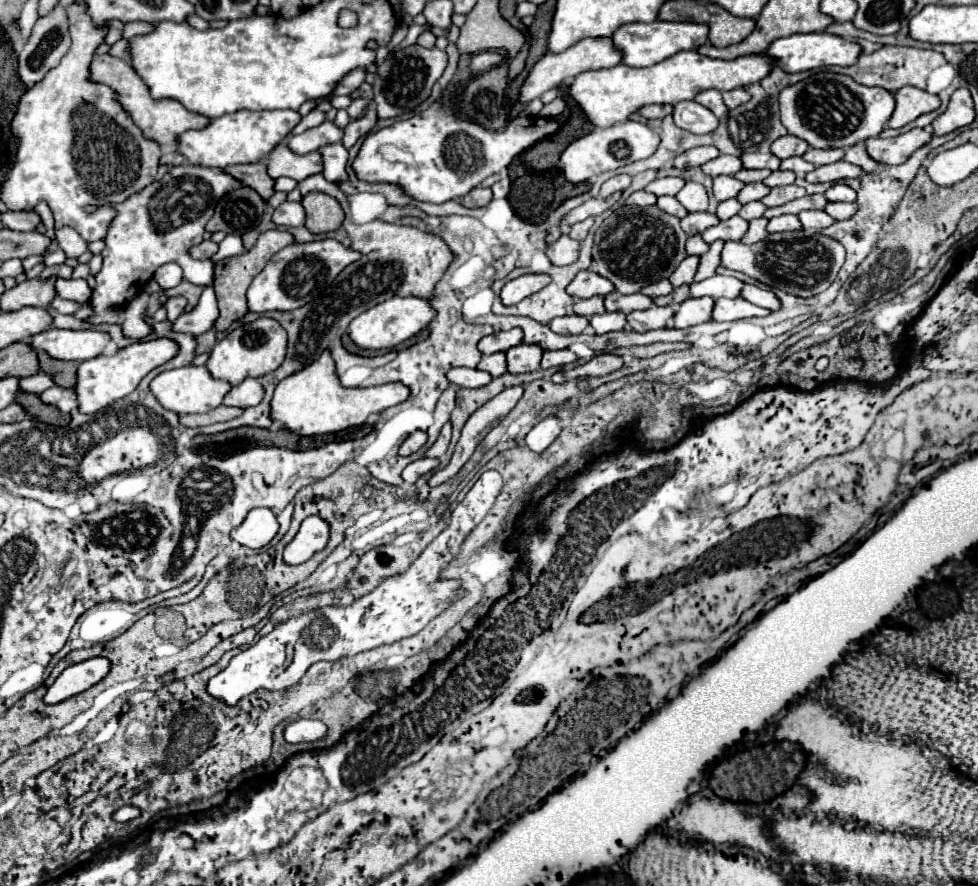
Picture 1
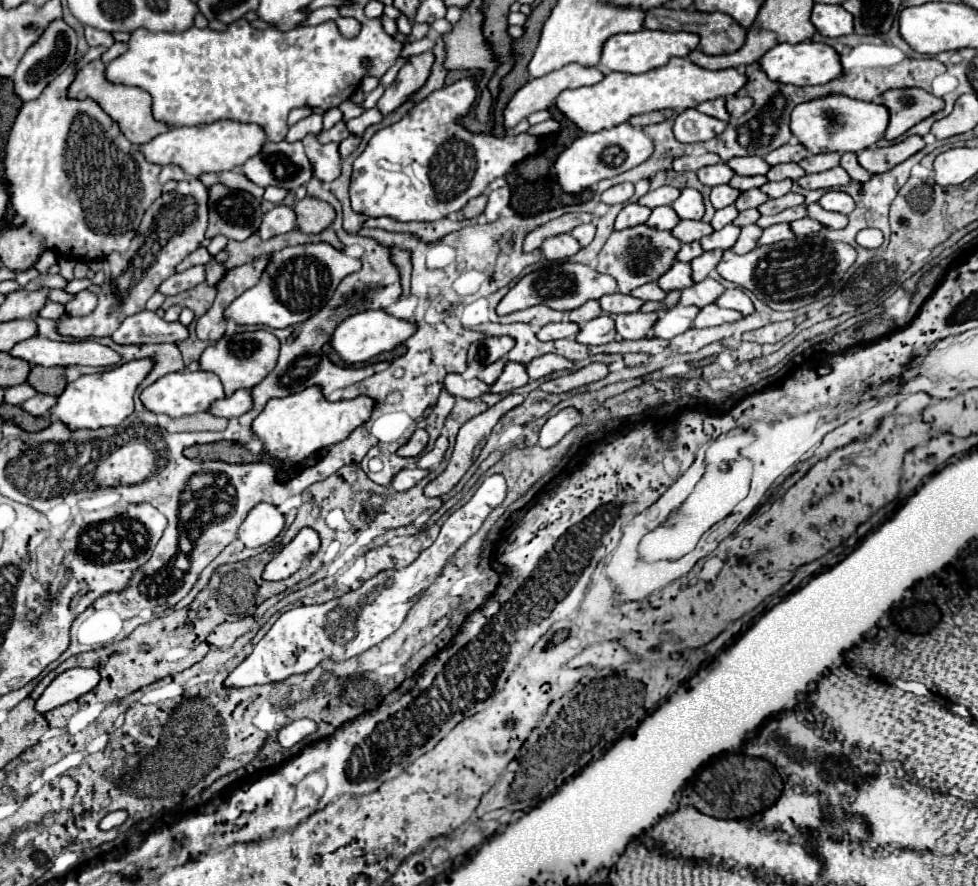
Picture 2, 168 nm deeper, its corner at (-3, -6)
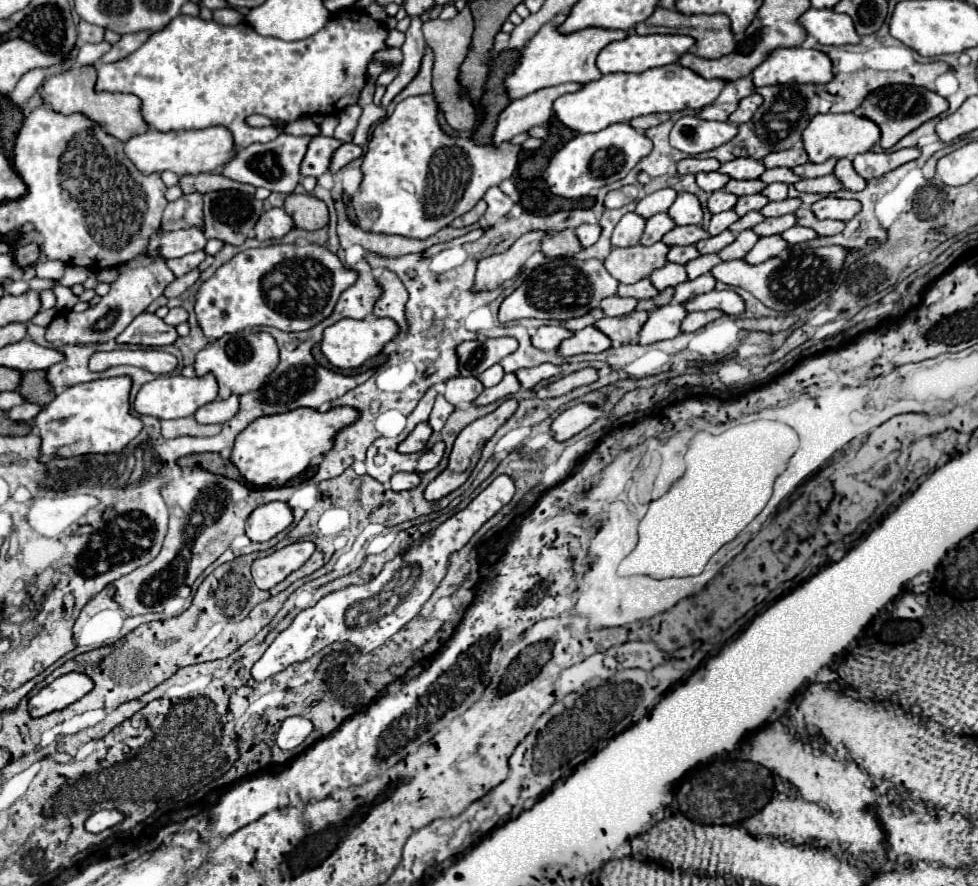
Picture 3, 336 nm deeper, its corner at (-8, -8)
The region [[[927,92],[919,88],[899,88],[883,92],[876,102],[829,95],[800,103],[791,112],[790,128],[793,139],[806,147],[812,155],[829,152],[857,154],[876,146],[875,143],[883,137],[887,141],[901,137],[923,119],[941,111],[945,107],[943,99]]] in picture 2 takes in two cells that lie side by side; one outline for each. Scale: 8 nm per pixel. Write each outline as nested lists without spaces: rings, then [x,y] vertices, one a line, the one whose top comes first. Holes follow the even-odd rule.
[[[919,88],[888,89],[879,98],[889,111],[889,126],[884,139],[893,141],[945,107],[943,99]]]
[[[843,95],[815,98],[795,106],[791,112],[790,128],[796,143],[806,147],[810,154],[859,153],[879,139],[883,139],[889,126],[889,111],[881,102],[859,101]]]

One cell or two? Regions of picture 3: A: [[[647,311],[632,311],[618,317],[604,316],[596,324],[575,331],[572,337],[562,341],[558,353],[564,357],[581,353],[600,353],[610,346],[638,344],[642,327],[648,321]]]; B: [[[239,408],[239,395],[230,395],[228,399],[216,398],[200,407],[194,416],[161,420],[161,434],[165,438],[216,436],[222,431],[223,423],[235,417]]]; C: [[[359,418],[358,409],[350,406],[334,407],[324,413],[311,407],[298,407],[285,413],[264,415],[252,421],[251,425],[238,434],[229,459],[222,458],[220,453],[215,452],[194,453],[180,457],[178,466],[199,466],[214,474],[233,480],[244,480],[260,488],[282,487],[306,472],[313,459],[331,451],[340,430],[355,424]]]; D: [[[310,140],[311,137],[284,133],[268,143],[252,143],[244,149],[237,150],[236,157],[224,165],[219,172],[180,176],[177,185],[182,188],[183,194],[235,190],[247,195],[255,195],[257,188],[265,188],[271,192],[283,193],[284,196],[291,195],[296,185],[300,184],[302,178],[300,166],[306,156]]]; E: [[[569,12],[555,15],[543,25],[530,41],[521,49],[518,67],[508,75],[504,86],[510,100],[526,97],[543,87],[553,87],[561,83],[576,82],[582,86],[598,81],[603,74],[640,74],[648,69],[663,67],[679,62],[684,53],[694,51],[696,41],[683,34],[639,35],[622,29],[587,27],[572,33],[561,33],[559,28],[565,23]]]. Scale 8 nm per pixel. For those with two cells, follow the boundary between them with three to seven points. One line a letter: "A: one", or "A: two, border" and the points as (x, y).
A: two, border (593, 326), (599, 328), (612, 344)
B: two, border (194, 416), (199, 422), (222, 424)
C: two, border (229, 459), (238, 469), (243, 479)
D: two, border (218, 172), (233, 180), (251, 184), (256, 188)
E: two, border (630, 33), (619, 40), (612, 40), (599, 51), (595, 65), (603, 73)

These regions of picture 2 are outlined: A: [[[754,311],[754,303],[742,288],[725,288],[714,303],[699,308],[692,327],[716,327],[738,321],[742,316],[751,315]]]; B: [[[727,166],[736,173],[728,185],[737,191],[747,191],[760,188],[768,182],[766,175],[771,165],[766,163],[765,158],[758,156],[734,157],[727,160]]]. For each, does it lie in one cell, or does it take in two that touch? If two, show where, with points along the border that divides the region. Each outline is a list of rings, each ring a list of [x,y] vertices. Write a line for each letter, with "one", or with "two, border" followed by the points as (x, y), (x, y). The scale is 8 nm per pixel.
A: two, border (714, 304), (733, 308), (741, 316)
B: two, border (735, 174), (749, 175), (763, 176)

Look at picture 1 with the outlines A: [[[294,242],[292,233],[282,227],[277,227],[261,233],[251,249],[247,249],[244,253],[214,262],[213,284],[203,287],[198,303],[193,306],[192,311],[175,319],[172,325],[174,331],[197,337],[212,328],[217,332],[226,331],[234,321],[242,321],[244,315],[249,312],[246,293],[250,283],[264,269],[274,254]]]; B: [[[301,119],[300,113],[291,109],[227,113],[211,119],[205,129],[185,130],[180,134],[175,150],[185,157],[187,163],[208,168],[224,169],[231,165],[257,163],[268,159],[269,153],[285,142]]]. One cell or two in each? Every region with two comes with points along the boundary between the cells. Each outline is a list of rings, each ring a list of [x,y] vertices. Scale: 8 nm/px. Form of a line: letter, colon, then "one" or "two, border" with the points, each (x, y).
A: two, border (213, 284), (212, 288), (218, 309), (214, 327)
B: one

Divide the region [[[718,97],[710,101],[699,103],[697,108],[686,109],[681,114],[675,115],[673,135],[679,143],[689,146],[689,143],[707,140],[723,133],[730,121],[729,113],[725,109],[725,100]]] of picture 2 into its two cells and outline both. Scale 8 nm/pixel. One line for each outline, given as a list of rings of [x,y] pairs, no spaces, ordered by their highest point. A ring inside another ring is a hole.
[[[718,97],[718,99],[703,101],[703,103],[699,103],[699,105],[697,105],[697,109],[704,115],[715,117],[715,119],[719,119],[725,122],[725,124],[728,124],[728,121],[730,121],[730,116],[727,109],[725,109],[726,98],[721,98],[722,97]]]
[[[691,108],[675,115],[672,128],[675,139],[689,146],[689,143],[701,141],[704,144],[707,140],[714,139],[725,131],[727,124],[715,117],[704,115],[697,108]]]

